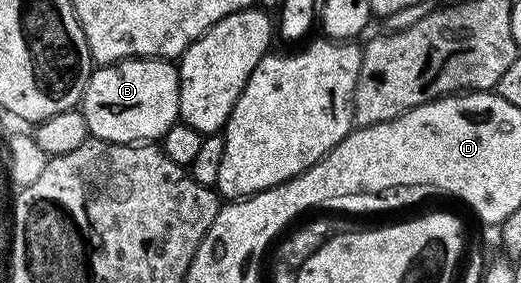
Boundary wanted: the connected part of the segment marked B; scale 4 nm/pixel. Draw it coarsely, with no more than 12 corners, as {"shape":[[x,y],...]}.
{"shape":[[93,68],[82,112],[115,145],[156,143],[180,116],[180,70]]}

